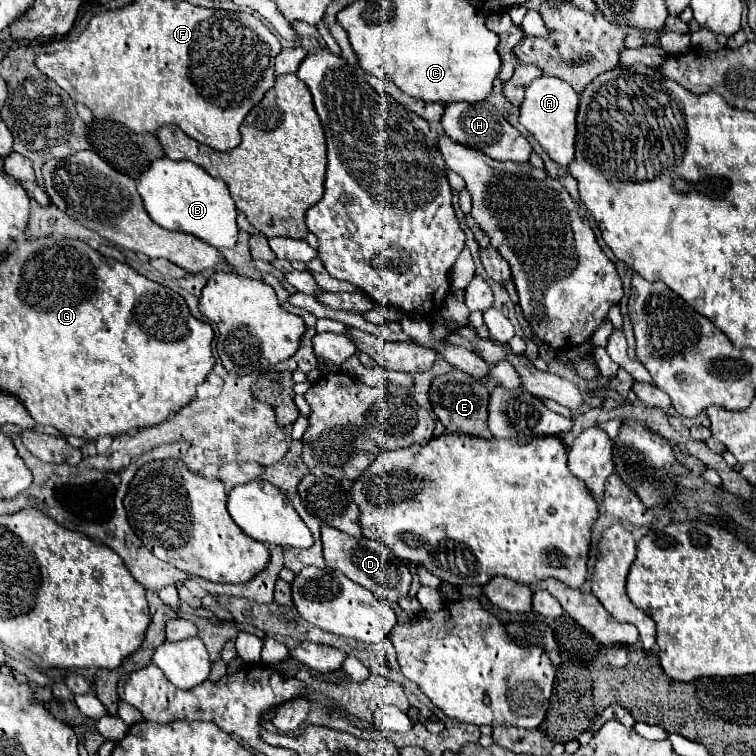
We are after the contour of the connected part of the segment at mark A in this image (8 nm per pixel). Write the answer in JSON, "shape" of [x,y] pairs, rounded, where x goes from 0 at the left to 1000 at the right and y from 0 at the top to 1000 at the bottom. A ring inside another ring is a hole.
{"shape":[[[713,102],[694,115],[694,134],[689,136],[687,163],[713,187],[718,200],[739,218],[753,218],[758,213],[758,189],[761,189],[761,155],[763,155],[766,123],[753,115],[753,110],[737,102]]]}

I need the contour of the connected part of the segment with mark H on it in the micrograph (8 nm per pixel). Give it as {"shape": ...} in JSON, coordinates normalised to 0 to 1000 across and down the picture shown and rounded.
{"shape":[[[644,134],[636,136],[594,136],[589,142],[589,149],[583,155],[586,176],[594,179],[599,187],[631,197],[642,202],[644,208],[655,213],[681,213],[681,216],[697,216],[700,205],[705,202],[700,187],[668,160],[668,155],[655,147],[655,142]]]}

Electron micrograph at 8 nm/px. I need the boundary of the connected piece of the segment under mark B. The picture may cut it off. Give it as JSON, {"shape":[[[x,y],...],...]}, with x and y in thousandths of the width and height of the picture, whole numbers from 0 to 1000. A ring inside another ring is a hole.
{"shape":[[[221,208],[208,210],[184,237],[181,253],[187,258],[194,284],[224,306],[250,308],[276,321],[284,329],[306,329],[313,319],[313,276],[303,258],[300,245],[279,234],[269,221],[253,213],[226,213]]]}

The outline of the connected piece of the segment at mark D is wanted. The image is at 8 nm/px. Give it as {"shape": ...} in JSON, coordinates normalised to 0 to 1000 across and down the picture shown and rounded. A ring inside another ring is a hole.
{"shape":[[[427,697],[425,713],[427,713],[427,737],[438,753],[448,753],[454,761],[475,771],[478,776],[488,779],[493,787],[499,787],[499,792],[507,792],[512,800],[525,803],[525,795],[530,790],[538,790],[544,776],[544,755],[538,745],[525,739],[520,731],[515,731],[504,718],[483,713],[483,710],[470,713],[440,697]]]}

